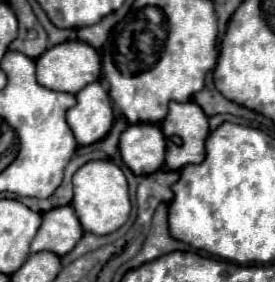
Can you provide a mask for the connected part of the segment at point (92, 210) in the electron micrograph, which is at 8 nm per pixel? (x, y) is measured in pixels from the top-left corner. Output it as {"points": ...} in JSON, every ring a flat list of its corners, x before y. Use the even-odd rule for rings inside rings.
{"points":[[95,159,85,163,73,175,73,201,71,207,75,209,81,225,85,231,95,235,107,235,117,231,129,217,131,201,129,201,129,187,121,167,109,159]]}

